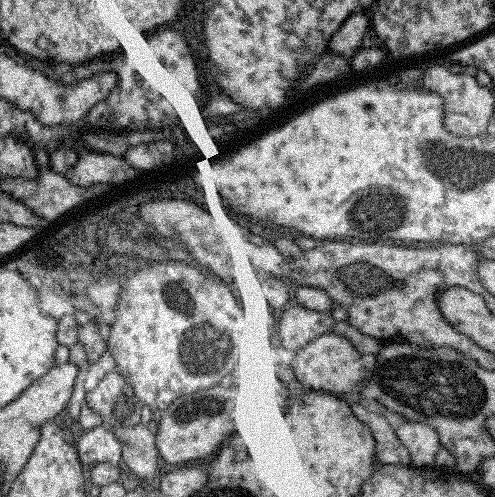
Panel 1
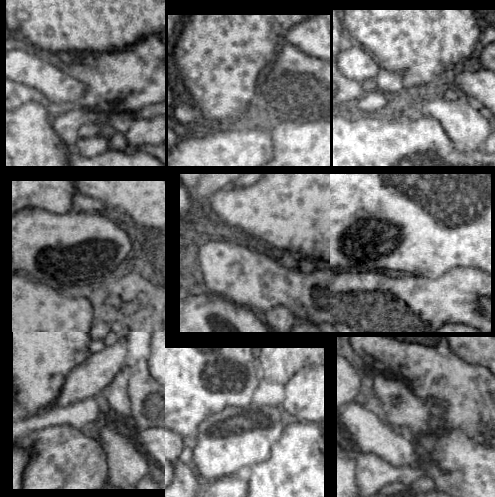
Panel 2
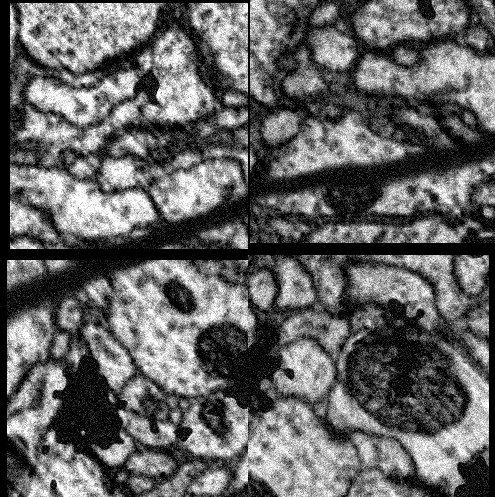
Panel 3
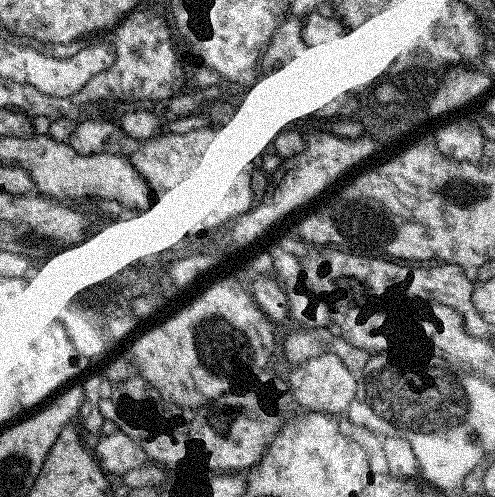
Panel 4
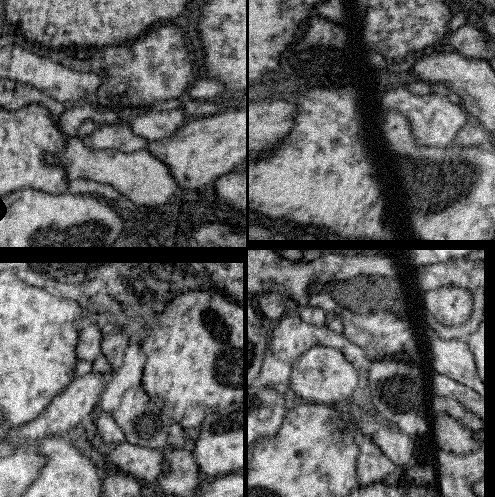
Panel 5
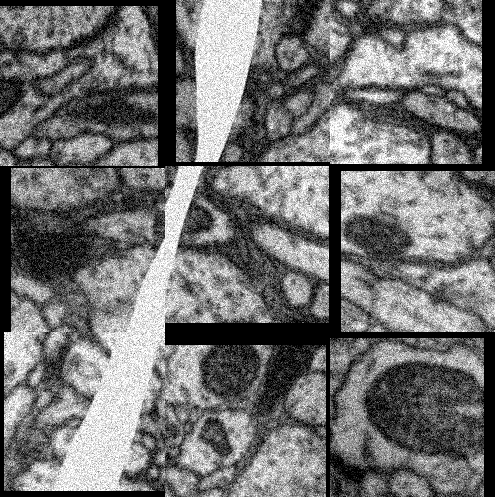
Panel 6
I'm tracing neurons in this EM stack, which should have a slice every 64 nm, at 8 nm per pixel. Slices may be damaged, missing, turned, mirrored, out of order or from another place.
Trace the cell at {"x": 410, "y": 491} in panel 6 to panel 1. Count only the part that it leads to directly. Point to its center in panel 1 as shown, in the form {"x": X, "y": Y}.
{"x": 422, "y": 439}

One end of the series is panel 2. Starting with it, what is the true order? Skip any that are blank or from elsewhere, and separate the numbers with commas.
2, 5, 1, 4, 3, 6

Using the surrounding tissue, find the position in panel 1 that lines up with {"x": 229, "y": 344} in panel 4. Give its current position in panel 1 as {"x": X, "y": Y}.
{"x": 209, "y": 342}

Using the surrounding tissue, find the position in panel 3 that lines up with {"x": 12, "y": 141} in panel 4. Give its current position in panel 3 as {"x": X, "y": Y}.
{"x": 37, "y": 175}

